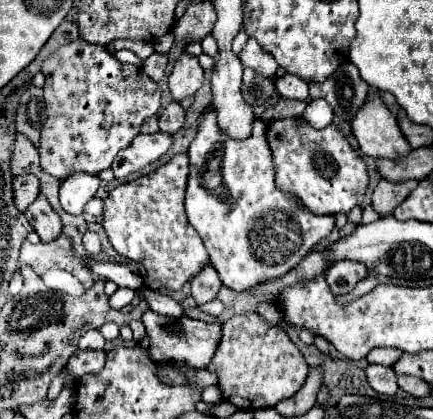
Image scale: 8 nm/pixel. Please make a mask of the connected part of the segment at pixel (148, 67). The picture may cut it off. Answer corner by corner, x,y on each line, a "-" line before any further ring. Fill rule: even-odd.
155,51
151,57
147,57
147,59
143,61
141,69
143,69
143,73
149,75
153,81
159,81
159,79
164,76
167,63
168,55
159,54

